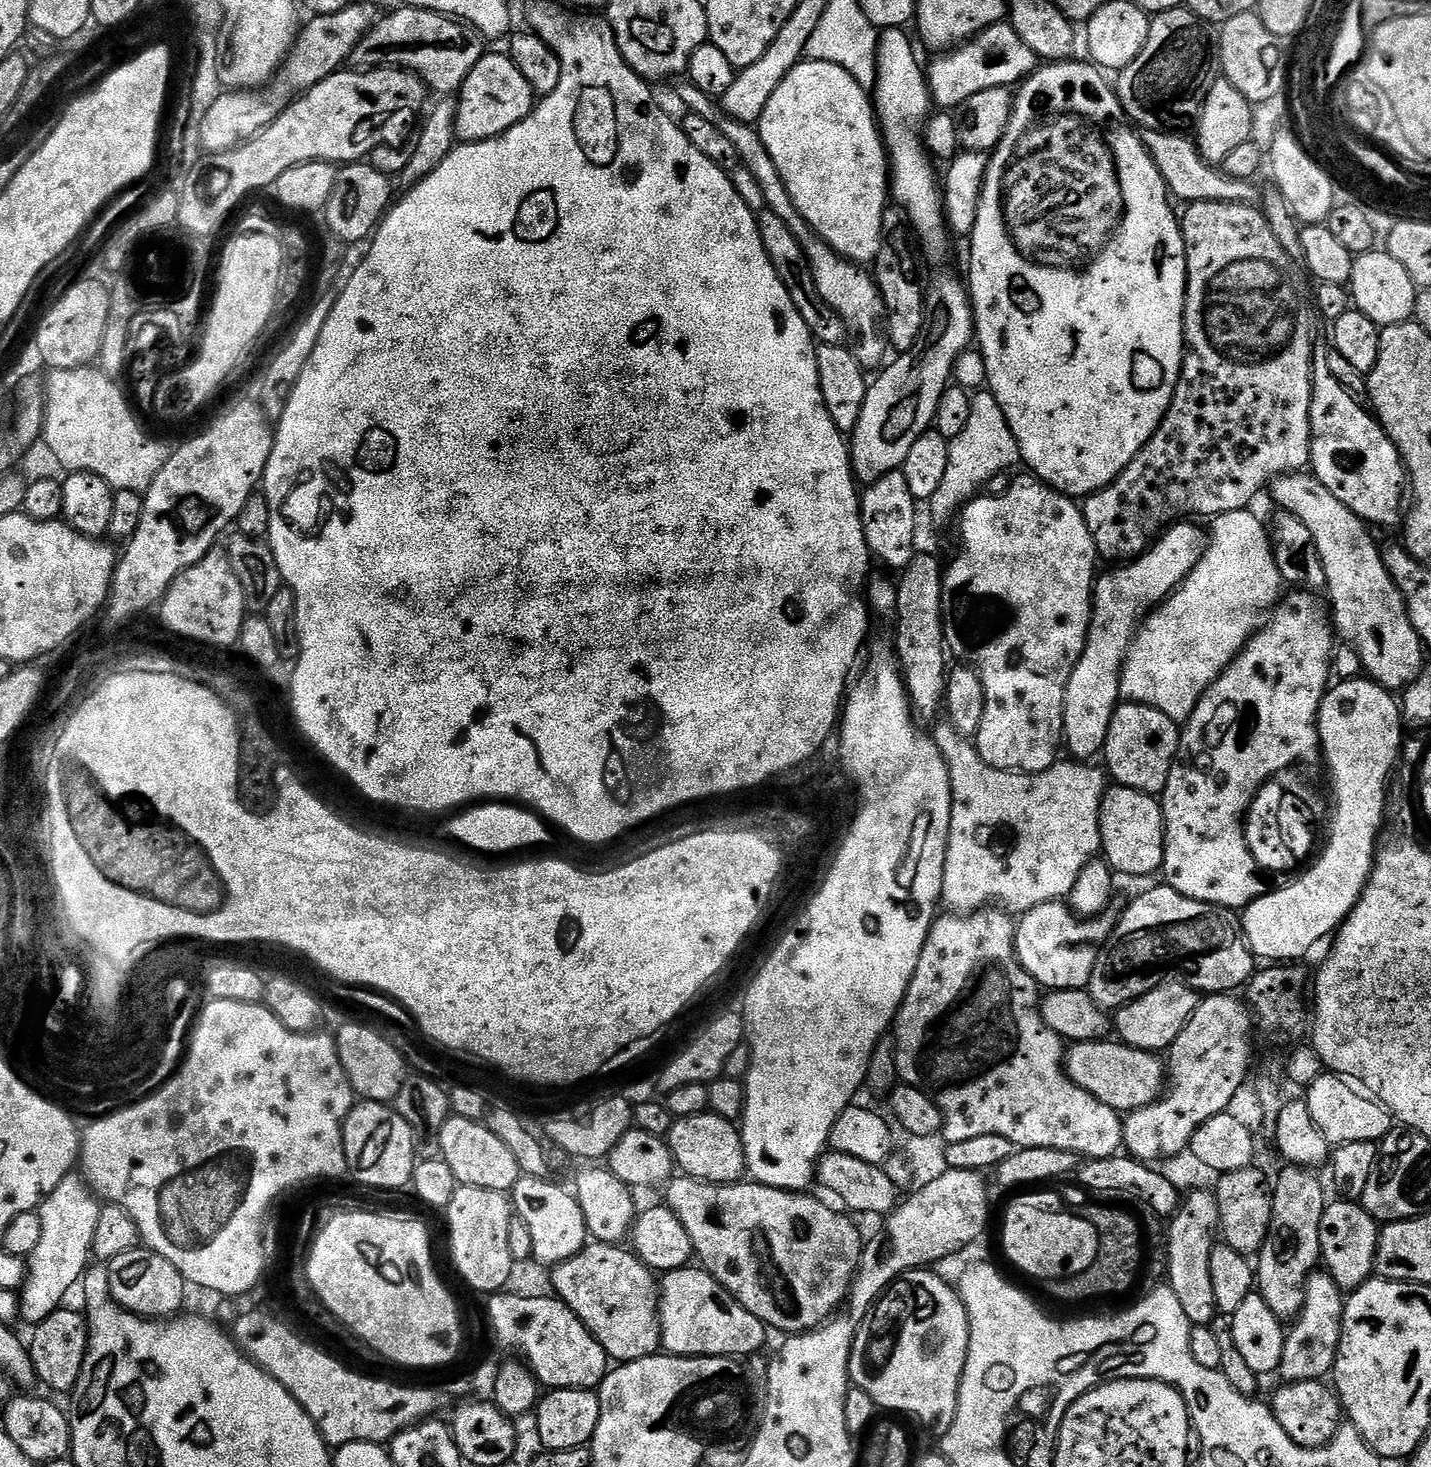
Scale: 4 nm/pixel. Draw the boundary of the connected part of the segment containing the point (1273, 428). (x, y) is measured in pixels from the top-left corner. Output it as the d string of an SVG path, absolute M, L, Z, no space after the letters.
M1198 202L1197 204L1187 205L1183 209L1182 219L1180 220L1180 229L1184 235L1184 245L1186 246L1186 262L1188 263L1188 289L1184 295L1184 342L1187 351L1184 353L1184 366L1180 373L1180 380L1176 383L1176 393L1172 395L1172 404L1168 408L1164 421L1160 423L1160 429L1148 440L1148 445L1142 449L1140 453L1130 462L1130 466L1126 470L1122 470L1122 474L1109 488L1104 488L1100 492L1094 493L1083 501L1082 507L1084 517L1086 518L1086 526L1090 526L1090 534L1096 543L1096 554L1101 561L1116 560L1112 562L1131 562L1137 556L1141 556L1143 552L1148 551L1153 544L1156 543L1158 537L1173 524L1187 521L1189 518L1200 518L1196 516L1208 516L1207 518L1215 518L1222 514L1230 514L1231 512L1242 512L1249 507L1248 504L1260 491L1267 489L1273 480L1277 480L1280 476L1289 476L1292 472L1304 472L1312 462L1312 431L1310 430L1310 398L1312 397L1312 345L1314 337L1312 337L1312 316L1314 320L1314 300L1310 295L1310 288L1304 285L1305 277L1303 275L1296 276L1297 265L1286 254L1286 250L1282 250L1278 238L1274 238L1274 230L1270 230L1270 226L1266 222L1263 211L1259 207L1251 204L1223 204L1222 202Z

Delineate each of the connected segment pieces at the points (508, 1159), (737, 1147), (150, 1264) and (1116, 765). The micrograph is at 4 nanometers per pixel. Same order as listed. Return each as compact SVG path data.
M449 1115L448 1120L440 1128L438 1145L439 1155L454 1170L457 1185L478 1186L486 1190L498 1190L511 1193L512 1187L520 1181L521 1170L518 1162L514 1162L514 1154L506 1150L506 1146L486 1126L478 1126L478 1122L470 1122L466 1118Z
M701 1112L698 1116L681 1116L673 1123L668 1131L668 1148L672 1152L675 1167L683 1175L691 1176L694 1180L703 1180L705 1184L738 1184L746 1176L746 1158L740 1137L739 1127L726 1118L713 1116L711 1112Z
M141 1246L130 1250L130 1254L118 1254L118 1258L107 1261L108 1281L112 1296L121 1308L136 1316L145 1318L172 1318L184 1304L184 1288L186 1281L184 1276L166 1258L159 1256L157 1252L149 1252Z
M1135 702L1121 703L1110 722L1102 753L1107 775L1111 779L1113 776L1116 779L1113 781L1119 787L1159 797L1170 778L1176 754L1180 751L1180 733L1178 724L1162 714L1162 710Z

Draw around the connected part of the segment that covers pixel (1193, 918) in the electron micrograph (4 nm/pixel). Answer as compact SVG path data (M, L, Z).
M1167 886L1159 887L1142 893L1124 913L1119 913L1115 928L1100 949L1086 989L1099 1008L1125 1008L1163 984L1185 984L1197 994L1232 994L1237 991L1235 988L1243 989L1254 975L1254 957L1244 940L1241 917L1233 909L1198 902Z

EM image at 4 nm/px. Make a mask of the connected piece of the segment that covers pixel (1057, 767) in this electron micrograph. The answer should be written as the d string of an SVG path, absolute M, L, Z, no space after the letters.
M947 718L941 719L935 728L934 739L938 750L942 750L942 758L946 758L952 787L950 838L942 878L942 900L945 905L948 903L947 911L967 914L999 906L1009 913L1023 914L1043 904L1067 901L1082 870L1102 852L1100 802L1106 791L1105 769L1092 768L1096 766L1088 762L1057 762L1046 772L1003 772L991 768L980 757L975 743L958 734Z

